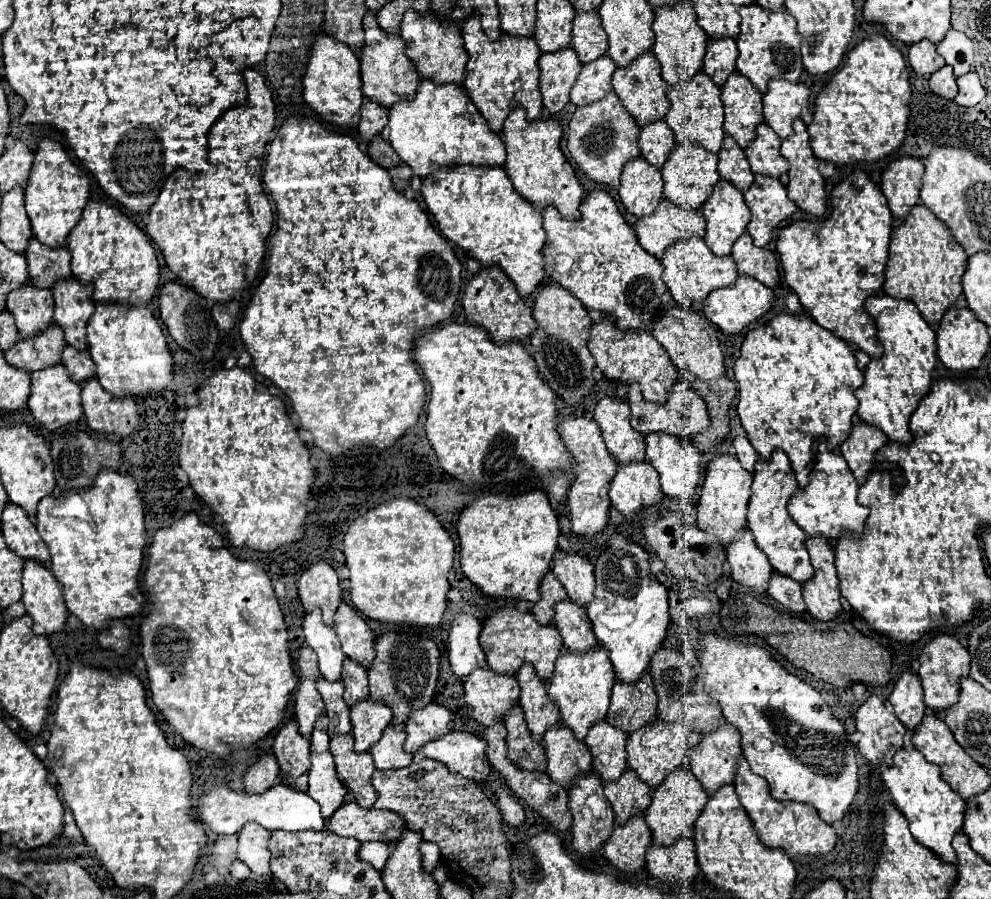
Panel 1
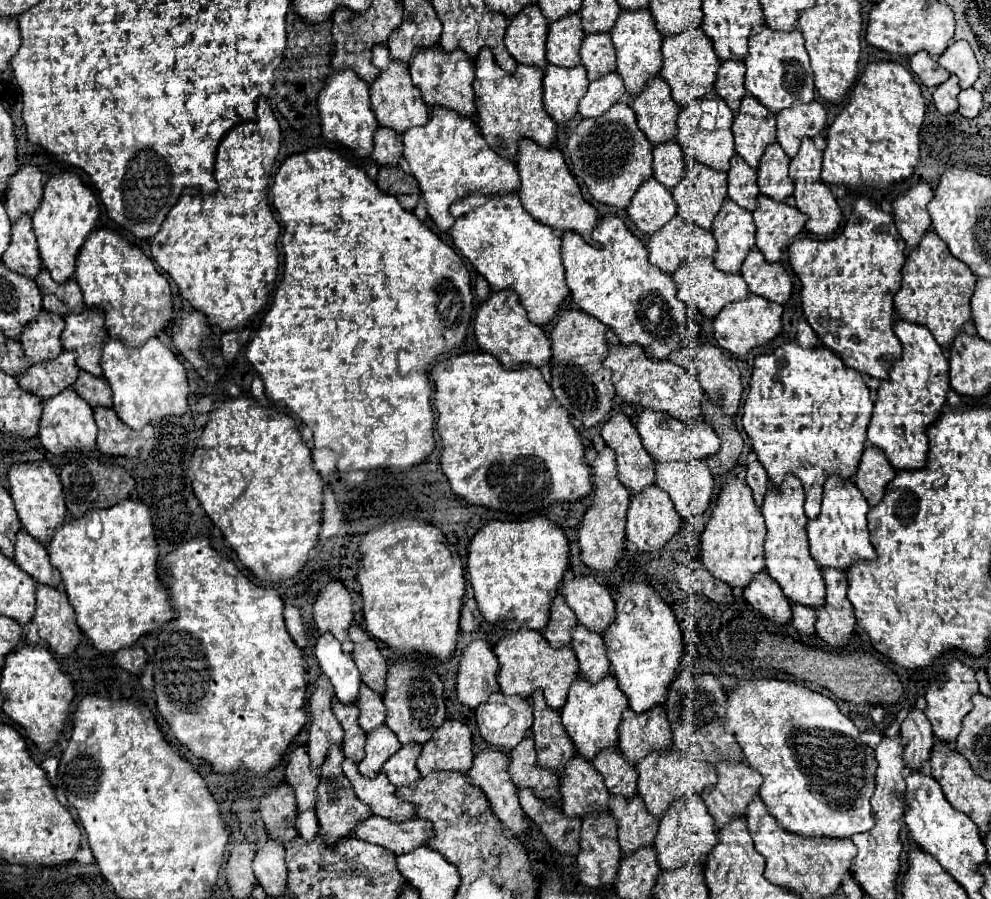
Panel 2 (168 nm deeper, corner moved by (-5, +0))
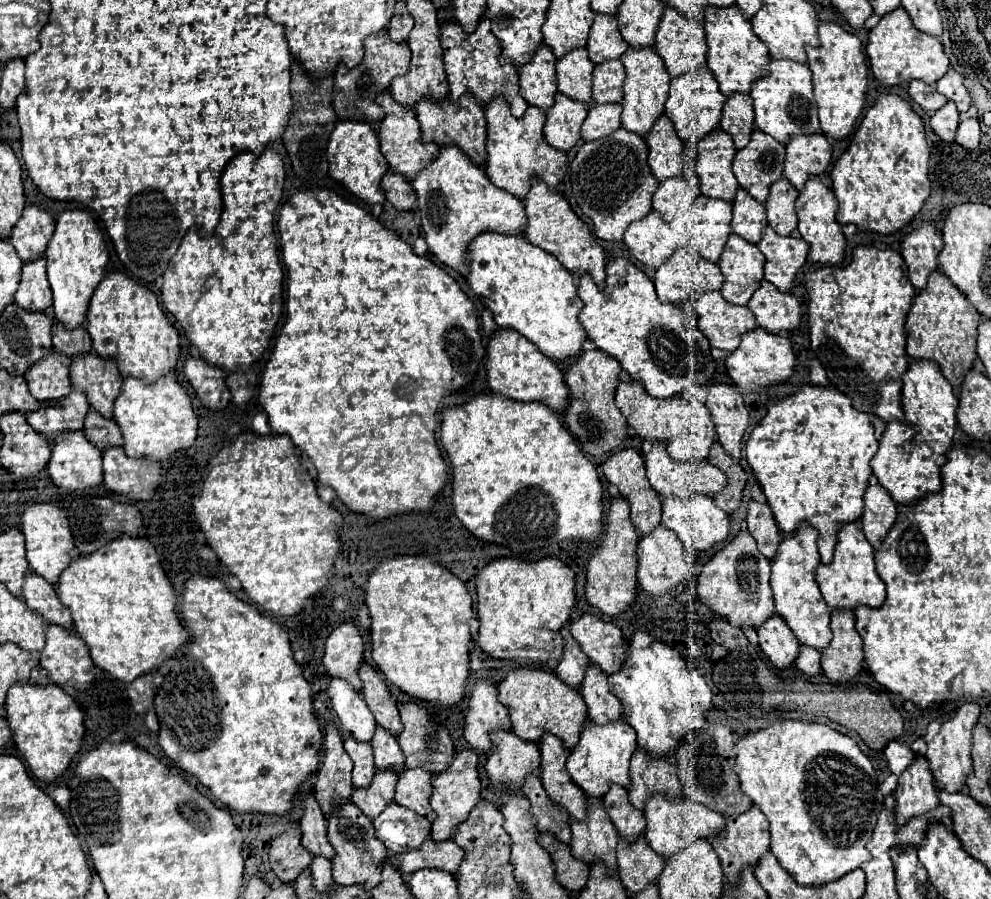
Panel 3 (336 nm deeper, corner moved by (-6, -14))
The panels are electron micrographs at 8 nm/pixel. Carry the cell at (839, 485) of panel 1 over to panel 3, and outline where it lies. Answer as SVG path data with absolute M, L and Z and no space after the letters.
M846 522L838 530L840 532L838 532L838 542L836 542L836 548L834 548L832 562L830 564L820 562L816 566L816 582L822 590L822 596L824 596L826 604L832 610L834 608L854 610L860 604L874 606L874 608L882 606L882 602L886 598L886 586L880 580L880 576L876 574L872 544L868 544L868 540L864 538L858 522Z

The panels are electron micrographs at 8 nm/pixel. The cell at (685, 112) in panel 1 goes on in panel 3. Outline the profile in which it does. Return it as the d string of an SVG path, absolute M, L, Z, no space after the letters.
M718 126L716 130L712 130L708 136L704 136L698 142L696 151L698 151L698 158L696 158L695 170L700 176L702 194L710 196L710 198L724 198L724 200L732 202L736 196L736 190L738 190L738 180L732 174L732 158L736 154L732 138Z

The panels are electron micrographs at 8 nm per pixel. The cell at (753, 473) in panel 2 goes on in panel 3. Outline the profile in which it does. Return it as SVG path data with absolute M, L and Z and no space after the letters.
M750 500L746 522L748 522L750 534L758 542L758 550L766 558L774 558L776 546L780 542L780 530L778 530L778 524L774 520L774 514L772 514L770 506L766 502Z

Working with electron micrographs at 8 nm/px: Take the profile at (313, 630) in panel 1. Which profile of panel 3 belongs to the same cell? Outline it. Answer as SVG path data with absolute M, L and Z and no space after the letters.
M330 678L328 694L344 730L360 742L370 742L376 720L368 710L362 694L354 690L344 678Z

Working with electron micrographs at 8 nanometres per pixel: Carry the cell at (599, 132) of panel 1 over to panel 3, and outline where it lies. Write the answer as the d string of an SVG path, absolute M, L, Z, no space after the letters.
M618 128L608 138L584 142L570 164L572 196L582 212L594 222L594 232L602 240L622 240L630 222L644 218L652 210L652 194L658 180L646 164L646 144L638 134Z

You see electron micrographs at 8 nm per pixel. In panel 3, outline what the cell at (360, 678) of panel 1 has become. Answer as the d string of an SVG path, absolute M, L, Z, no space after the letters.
M376 726L374 738L370 740L372 750L374 750L374 762L376 768L392 768L396 772L402 770L404 766L404 754L396 742L396 738L384 730L382 726Z

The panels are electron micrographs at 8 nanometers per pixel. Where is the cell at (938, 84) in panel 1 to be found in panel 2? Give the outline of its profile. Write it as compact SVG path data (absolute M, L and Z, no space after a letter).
M951 76L947 82L943 82L939 88L935 88L933 92L933 102L935 102L935 108L941 112L941 114L953 114L957 112L957 94L961 92L959 84L957 84L957 78Z

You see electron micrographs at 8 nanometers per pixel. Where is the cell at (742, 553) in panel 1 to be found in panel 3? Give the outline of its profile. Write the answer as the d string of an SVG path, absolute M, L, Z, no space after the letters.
M772 614L764 624L758 626L760 648L776 668L788 668L798 654L798 640L786 626L784 618Z

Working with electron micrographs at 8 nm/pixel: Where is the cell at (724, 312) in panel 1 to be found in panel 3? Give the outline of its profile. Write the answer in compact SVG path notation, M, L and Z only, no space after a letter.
M758 326L742 334L740 346L734 352L730 352L730 356L724 362L726 362L726 370L730 378L734 380L734 384L738 384L744 390L754 390L760 386L784 382L794 370L794 360L796 358L794 358L788 338L782 338L780 334L770 334Z

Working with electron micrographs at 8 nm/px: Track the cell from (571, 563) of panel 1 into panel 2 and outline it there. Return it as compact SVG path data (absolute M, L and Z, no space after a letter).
M593 576L563 582L559 594L565 596L565 602L575 612L579 624L595 634L603 634L615 618L615 602L611 600L609 590L597 584Z

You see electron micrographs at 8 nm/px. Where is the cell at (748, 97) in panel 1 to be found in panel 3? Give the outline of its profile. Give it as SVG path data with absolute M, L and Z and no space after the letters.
M752 130L746 148L734 156L734 176L740 186L746 188L758 202L766 202L770 184L782 178L784 170L784 146L772 136Z

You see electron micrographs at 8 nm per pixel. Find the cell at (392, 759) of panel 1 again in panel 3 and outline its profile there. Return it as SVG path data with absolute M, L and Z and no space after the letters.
M404 768L398 774L396 782L396 794L394 800L404 806L414 810L420 816L426 816L432 812L430 802L428 802L428 790L430 790L430 776L428 770L420 768Z

